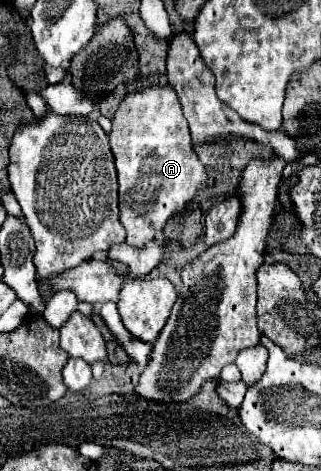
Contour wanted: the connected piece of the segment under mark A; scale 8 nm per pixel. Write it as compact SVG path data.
M170 85L164 87L146 87L134 93L128 93L120 107L116 109L116 115L112 119L112 131L108 133L110 147L114 153L116 173L118 173L118 197L120 197L120 221L124 223L124 229L128 233L126 243L134 247L144 247L148 241L156 239L162 233L164 223L182 211L190 201L194 201L198 189L206 185L206 169L198 161L186 117L182 113L182 107L178 103L176 91Z

